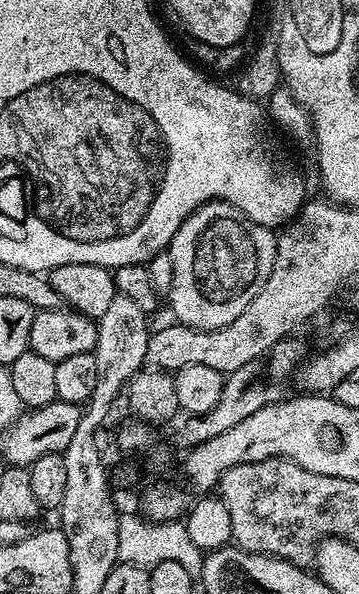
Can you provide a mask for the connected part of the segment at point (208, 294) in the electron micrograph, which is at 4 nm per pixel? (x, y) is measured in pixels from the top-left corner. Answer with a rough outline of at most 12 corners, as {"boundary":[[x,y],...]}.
{"boundary":[[207,201],[168,245],[174,320],[228,326],[273,269],[276,234]]}

